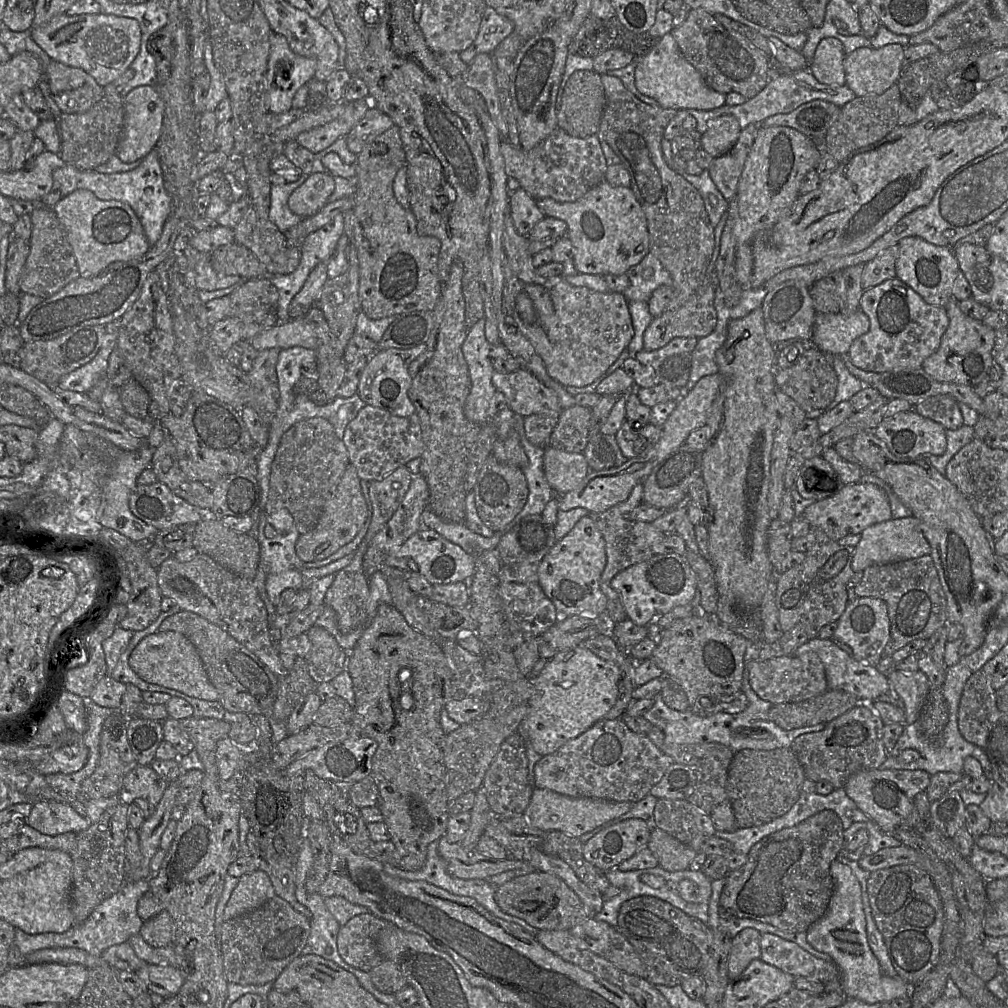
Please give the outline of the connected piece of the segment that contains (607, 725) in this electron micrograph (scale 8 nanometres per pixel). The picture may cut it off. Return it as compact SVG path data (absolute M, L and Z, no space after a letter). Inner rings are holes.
M602 719L580 736L566 742L554 753L543 756L534 767L534 786L573 798L637 803L650 794L652 787L660 781L672 763L674 763L672 759L663 753L647 735L631 731L622 719Z

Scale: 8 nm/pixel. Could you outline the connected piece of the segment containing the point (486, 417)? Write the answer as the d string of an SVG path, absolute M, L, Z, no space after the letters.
M481 318L471 328L468 329L467 337L462 344L462 353L468 365L471 380L471 390L464 404L465 417L475 424L484 425L490 423L494 412L495 386L492 383L494 373L493 361L497 358L507 358L510 354L502 344L491 344L485 337L485 318Z

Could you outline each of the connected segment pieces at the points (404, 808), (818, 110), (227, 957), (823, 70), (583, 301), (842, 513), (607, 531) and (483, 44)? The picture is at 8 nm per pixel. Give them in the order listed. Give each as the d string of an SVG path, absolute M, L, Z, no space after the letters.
M381 604L378 606L371 624L363 632L354 648L349 652L346 671L351 677L355 697L351 724L356 727L361 736L371 738L377 742L377 750L373 756L370 777L375 780L378 786L380 794L379 810L383 815L383 822L387 827L391 842L395 846L393 860L388 864L406 871L420 870L426 863L428 846L445 836L450 819L448 811L449 800L447 796L447 773L444 764L444 741L446 733L441 727L441 711L445 708L445 704L450 698L451 671L447 665L439 640L429 638L412 628L392 604Z
M814 100L799 106L789 114L777 114L765 119L760 127L784 126L796 129L823 149L827 132L840 114L840 107L824 100Z
M278 896L273 897L257 909L224 922L220 928L220 944L226 980L228 983L240 985L273 984L283 970L302 955L310 932L310 920Z
M833 37L824 38L818 44L809 71L823 84L845 84L843 61L846 54L842 43Z
M509 213L503 234L505 252L505 279L508 288L508 302L511 314L520 329L542 358L549 375L564 387L583 387L604 374L627 349L634 335L628 301L624 294L601 293L586 287L569 284L562 276L543 277L537 274L533 255L529 252L529 238L521 236L515 229Z
M862 481L845 484L834 495L810 502L800 516L811 528L820 529L834 541L859 534L868 524L892 518L887 494L877 485Z
M636 484L629 496L603 512L592 512L588 515L594 521L605 540L606 564L601 574L599 585L607 597L605 619L610 623L616 623L626 619L626 612L618 592L611 586L612 578L625 568L649 559L652 553L652 546L662 540L665 535L654 528L650 523L629 519L629 513L642 503L643 485Z
M485 7L478 35L466 50L459 53L460 58L469 65L477 54L491 54L512 32L514 25L508 18L491 7Z

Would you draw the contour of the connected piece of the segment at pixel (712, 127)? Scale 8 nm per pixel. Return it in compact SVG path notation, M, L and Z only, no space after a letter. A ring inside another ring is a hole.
M721 116L710 121L700 140L702 148L714 159L722 157L736 144L740 132L741 128L735 116Z

